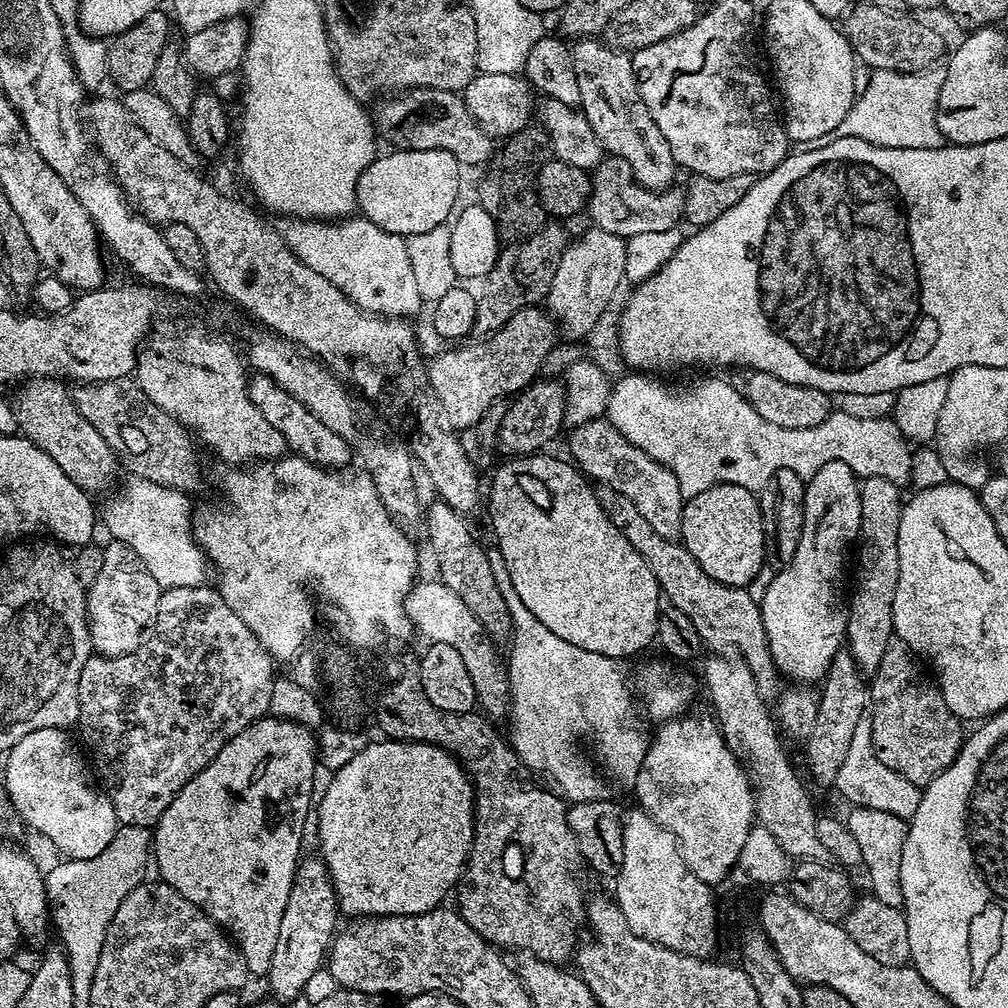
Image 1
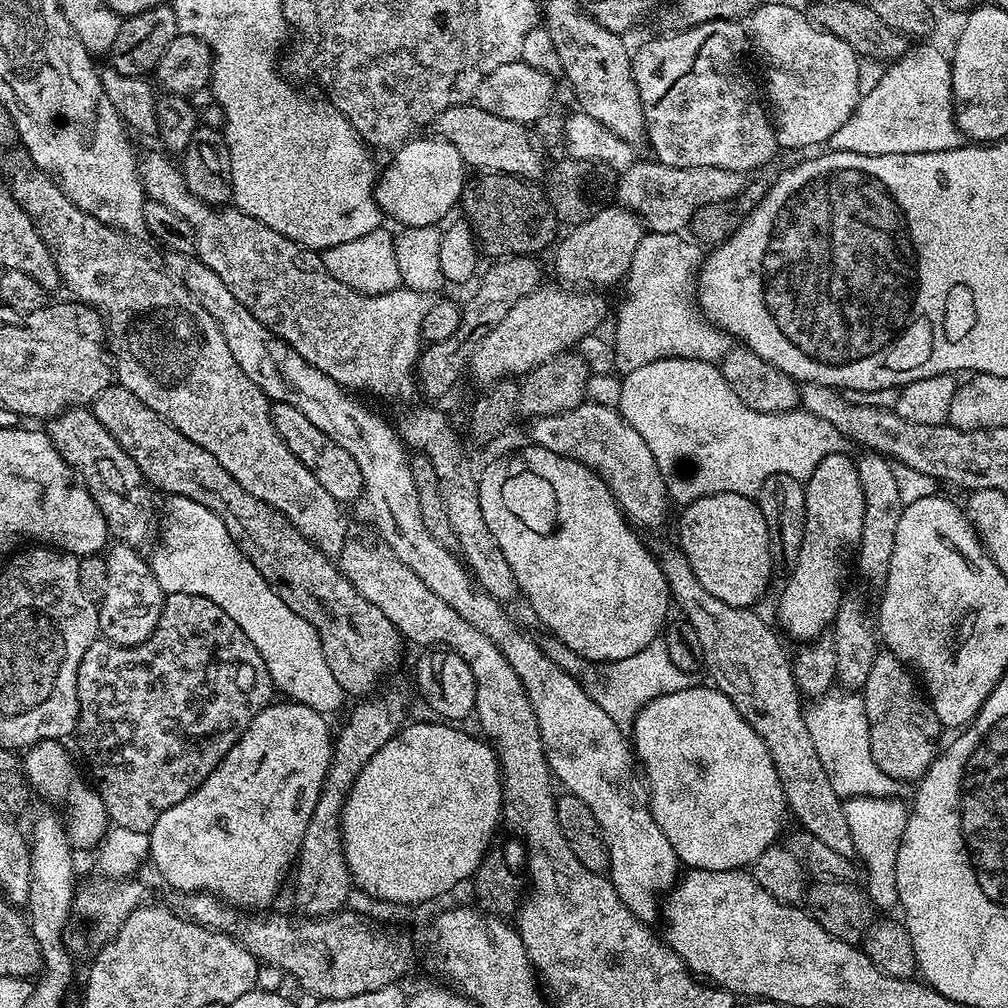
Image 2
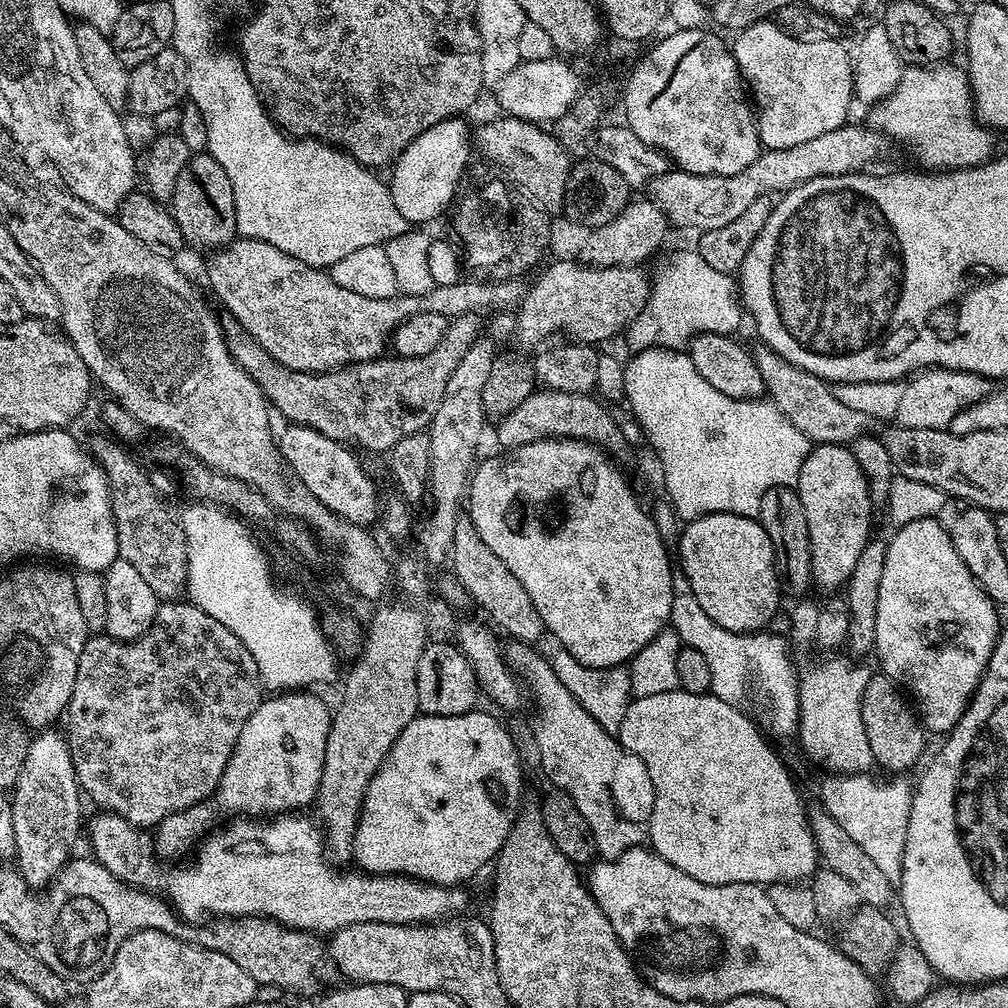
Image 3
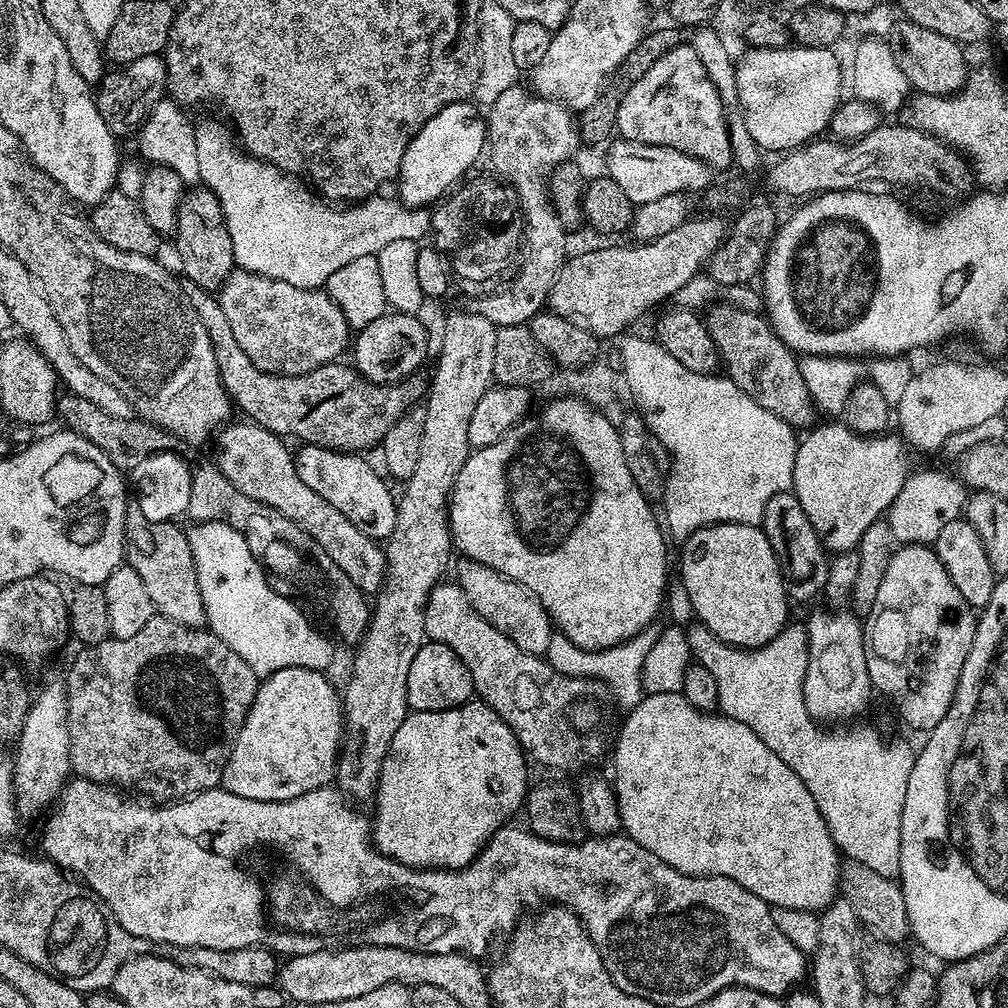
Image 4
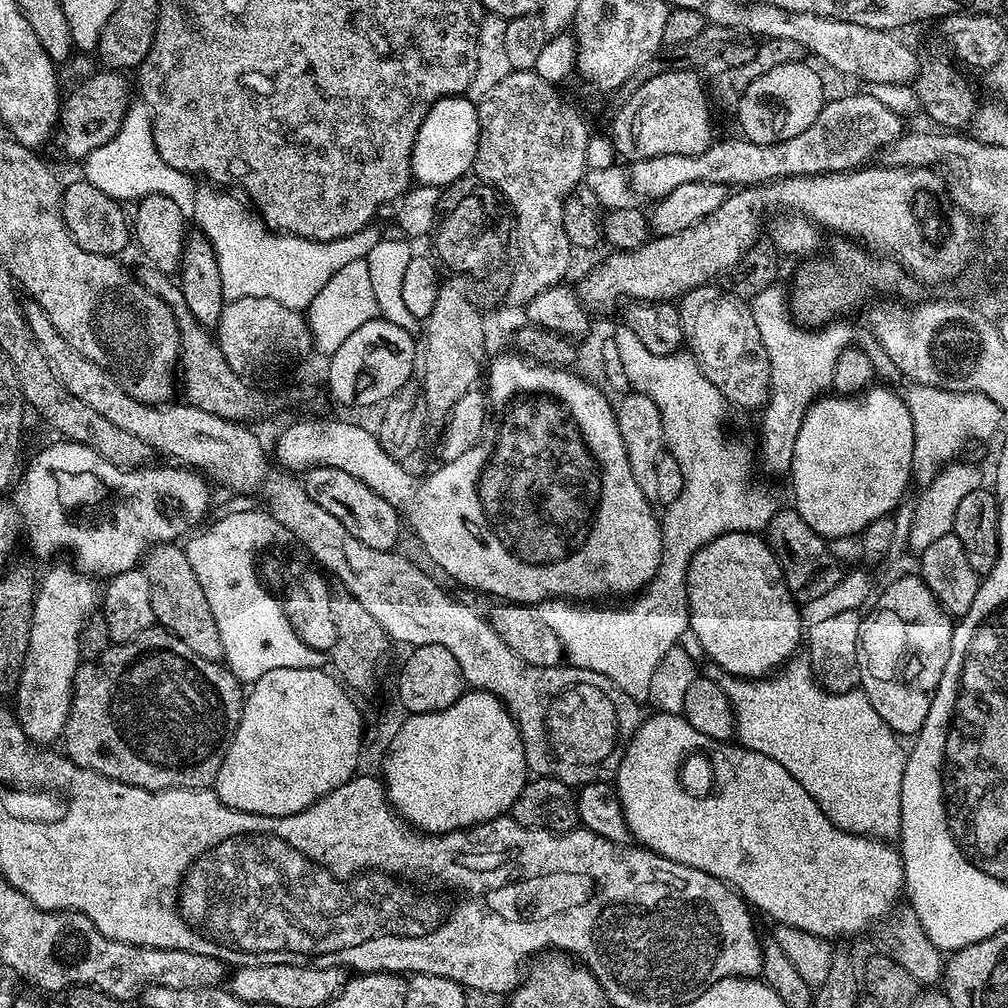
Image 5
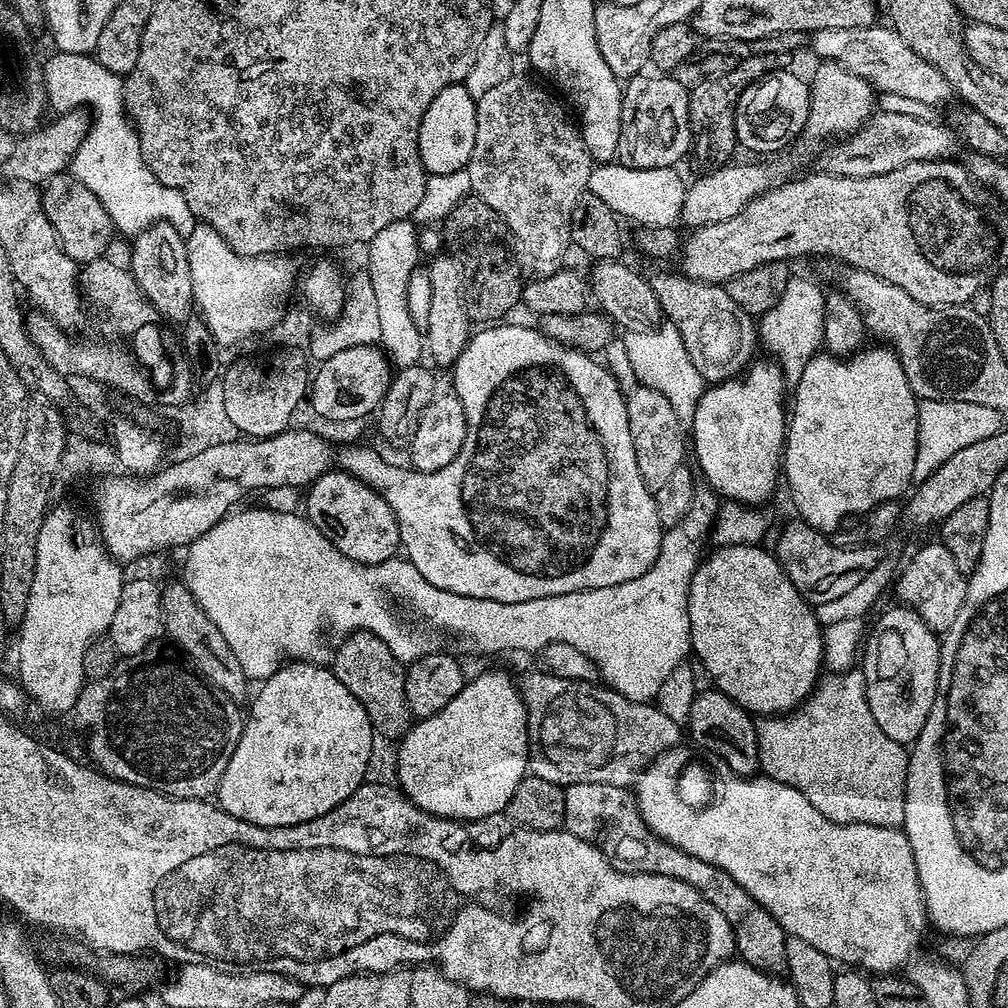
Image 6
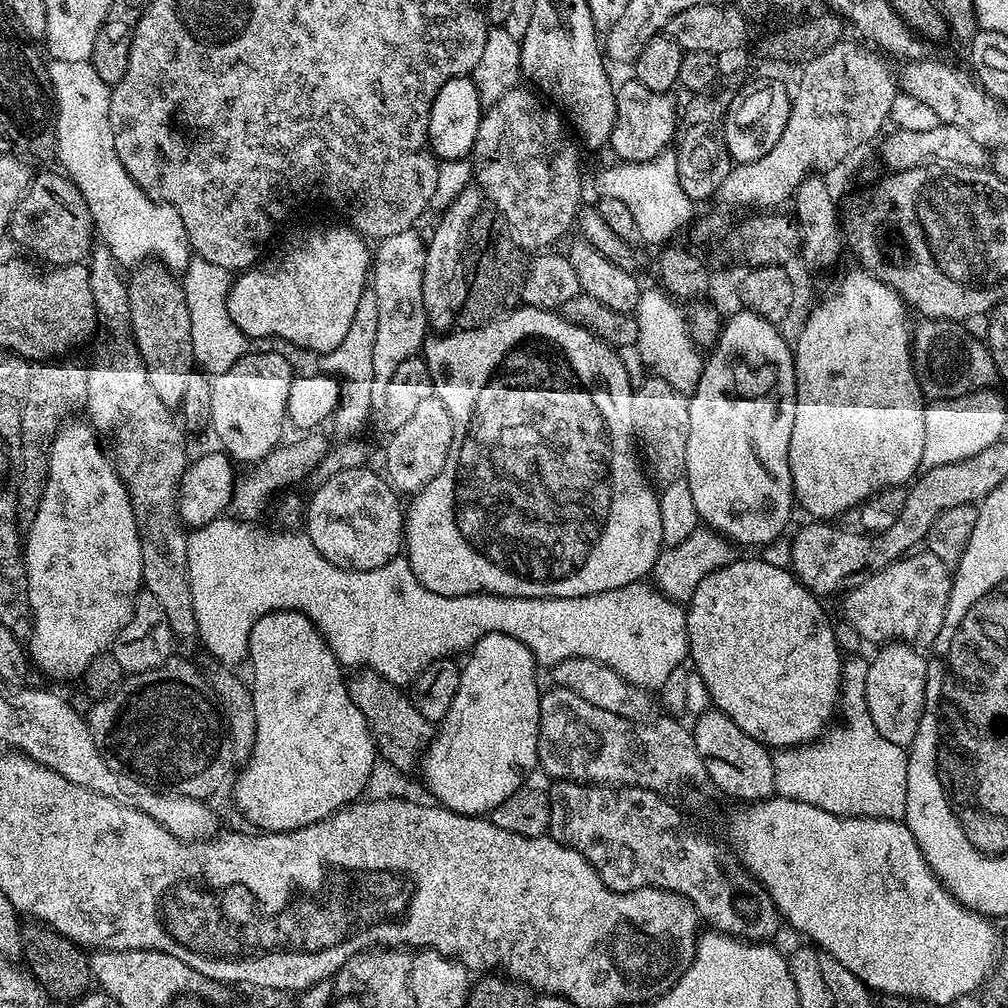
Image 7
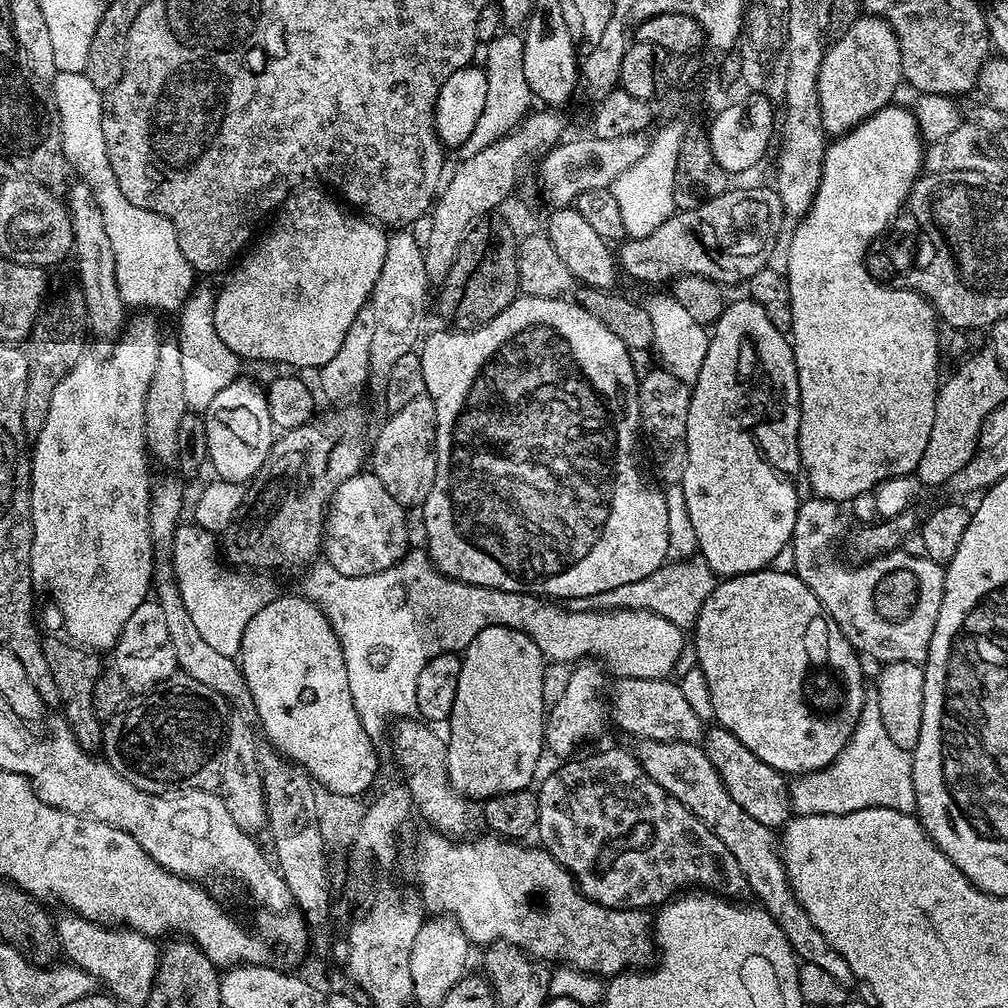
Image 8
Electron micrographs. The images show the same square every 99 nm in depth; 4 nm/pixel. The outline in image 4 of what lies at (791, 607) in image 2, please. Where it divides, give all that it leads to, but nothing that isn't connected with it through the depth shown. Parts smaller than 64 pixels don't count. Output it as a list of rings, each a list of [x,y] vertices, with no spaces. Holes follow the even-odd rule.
[[[843,422],[815,428],[807,433],[809,436],[805,440],[803,437],[797,443],[792,487],[802,510],[806,510],[806,518],[810,518],[810,526],[814,526],[825,549],[832,554],[850,552],[855,549],[862,534],[866,534],[870,525],[881,519],[894,502],[894,498],[898,498],[898,490],[902,490],[904,479],[910,474],[908,460],[904,457],[906,445],[899,435],[861,434],[853,432]]]

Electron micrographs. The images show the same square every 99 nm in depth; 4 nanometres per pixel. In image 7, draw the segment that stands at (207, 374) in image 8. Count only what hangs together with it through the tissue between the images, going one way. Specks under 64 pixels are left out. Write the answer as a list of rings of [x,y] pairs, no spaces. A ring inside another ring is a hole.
[[[192,258],[189,259],[187,268],[183,269],[182,283],[184,285],[186,306],[190,310],[190,338],[192,339],[193,361],[199,367],[201,364],[205,368],[205,370],[203,369],[205,373],[212,372],[211,375],[213,377],[220,376],[226,370],[230,370],[230,366],[234,366],[234,362],[238,362],[238,358],[242,358],[246,351],[246,345],[244,345],[246,343],[246,337],[244,332],[241,328],[236,327],[232,323],[232,319],[228,316],[230,273],[228,269],[222,266],[214,266],[205,260]]]

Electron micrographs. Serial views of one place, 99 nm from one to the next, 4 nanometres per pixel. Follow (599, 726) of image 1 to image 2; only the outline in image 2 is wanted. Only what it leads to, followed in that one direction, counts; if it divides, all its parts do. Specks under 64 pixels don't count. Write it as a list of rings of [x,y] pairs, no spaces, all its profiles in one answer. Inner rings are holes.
[[[555,638],[549,641],[548,646],[546,644],[549,659],[562,670],[575,676],[588,697],[598,702],[598,706],[602,706],[602,710],[606,710],[606,714],[610,714],[610,718],[614,718],[614,722],[621,726],[631,725],[636,715],[654,698],[686,690],[694,684],[689,673],[674,666],[674,661],[666,650],[666,642],[662,638],[650,642],[650,646],[642,646],[642,650],[638,650],[638,654],[630,654],[630,658],[607,662],[585,660],[577,652],[570,651],[562,641]]]

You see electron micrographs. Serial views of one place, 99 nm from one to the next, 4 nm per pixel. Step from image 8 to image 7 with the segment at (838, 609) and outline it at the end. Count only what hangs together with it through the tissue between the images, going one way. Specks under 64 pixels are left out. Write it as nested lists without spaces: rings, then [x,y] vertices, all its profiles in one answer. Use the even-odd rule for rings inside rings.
[[[913,551],[882,571],[875,572],[864,584],[851,589],[843,597],[844,616],[862,639],[869,640],[875,646],[889,642],[931,646],[936,643],[946,618],[952,593],[952,577],[950,569],[938,562],[932,552]]]

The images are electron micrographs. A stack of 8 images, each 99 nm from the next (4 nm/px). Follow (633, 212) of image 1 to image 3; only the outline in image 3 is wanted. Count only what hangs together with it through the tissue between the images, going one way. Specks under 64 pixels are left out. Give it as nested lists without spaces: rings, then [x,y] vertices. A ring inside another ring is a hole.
[[[845,122],[838,130],[810,138],[810,142],[802,142],[799,146],[790,146],[786,150],[769,148],[761,151],[760,157],[750,162],[746,170],[738,170],[738,174],[707,176],[679,170],[666,171],[654,177],[651,184],[647,185],[647,195],[662,210],[673,229],[696,228],[697,233],[702,233],[726,226],[726,222],[734,222],[734,218],[738,218],[754,202],[754,198],[783,194],[819,176],[837,176],[871,169],[875,165],[872,163],[884,152],[886,137],[883,132],[863,123],[852,123]]]

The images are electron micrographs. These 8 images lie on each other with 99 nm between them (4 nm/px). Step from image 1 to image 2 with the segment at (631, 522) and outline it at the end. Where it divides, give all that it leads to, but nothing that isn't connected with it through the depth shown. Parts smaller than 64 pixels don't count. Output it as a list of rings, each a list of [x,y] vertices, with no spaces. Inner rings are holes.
[[[679,547],[664,548],[658,552],[660,569],[668,583],[668,594],[673,605],[680,607],[679,615],[687,620],[690,626],[694,626],[694,631],[698,633],[698,639],[702,642],[702,654],[704,655],[704,668],[711,683],[746,718],[746,722],[766,742],[766,750],[770,750],[770,758],[774,762],[774,770],[778,770],[778,782],[784,791],[784,802],[789,813],[796,815],[796,820],[809,833],[811,839],[817,840],[823,846],[828,846],[834,850],[835,854],[856,856],[854,838],[850,838],[850,826],[846,823],[844,813],[844,800],[834,792],[826,772],[822,768],[818,753],[814,750],[814,743],[807,730],[804,721],[805,711],[800,706],[802,693],[795,684],[794,674],[792,673],[792,663],[790,654],[780,645],[778,637],[772,633],[772,628],[756,613],[752,608],[735,608],[726,606],[726,602],[718,602],[702,582],[694,574],[690,562],[685,558],[684,553]]]

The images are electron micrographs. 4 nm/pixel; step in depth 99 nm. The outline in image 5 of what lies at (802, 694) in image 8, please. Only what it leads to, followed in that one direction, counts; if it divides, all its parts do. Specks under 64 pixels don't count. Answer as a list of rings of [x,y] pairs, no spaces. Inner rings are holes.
[[[727,532],[714,542],[702,546],[694,558],[690,558],[688,567],[688,627],[691,635],[696,635],[696,640],[700,643],[700,648],[713,660],[715,666],[721,672],[728,672],[732,676],[743,676],[745,678],[764,678],[775,673],[777,669],[788,663],[793,656],[797,655],[800,642],[802,644],[802,623],[800,618],[800,607],[798,601],[792,597],[790,590],[784,581],[784,572],[780,569],[780,563],[776,561],[776,556],[772,552],[767,539],[763,535],[754,532]]]

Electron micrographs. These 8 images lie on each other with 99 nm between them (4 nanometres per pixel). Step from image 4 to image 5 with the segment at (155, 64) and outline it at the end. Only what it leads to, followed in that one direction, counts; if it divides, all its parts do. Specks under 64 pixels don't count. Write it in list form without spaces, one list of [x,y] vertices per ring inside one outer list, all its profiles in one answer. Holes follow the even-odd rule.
[[[99,70],[93,76],[88,76],[72,93],[67,93],[60,111],[58,121],[58,140],[60,148],[76,162],[83,161],[98,146],[113,140],[120,132],[124,117],[128,115],[130,101],[128,101],[127,75],[116,70]]]

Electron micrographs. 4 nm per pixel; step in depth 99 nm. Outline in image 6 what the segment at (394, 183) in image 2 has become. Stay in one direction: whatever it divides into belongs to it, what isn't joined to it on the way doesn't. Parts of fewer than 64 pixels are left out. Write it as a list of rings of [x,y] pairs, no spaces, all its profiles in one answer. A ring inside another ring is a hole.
[[[463,84],[446,86],[446,90],[430,102],[430,110],[426,110],[418,130],[418,150],[422,166],[429,176],[454,174],[454,170],[467,168],[470,150],[474,150],[474,130],[478,130],[476,102],[477,97],[469,94]]]

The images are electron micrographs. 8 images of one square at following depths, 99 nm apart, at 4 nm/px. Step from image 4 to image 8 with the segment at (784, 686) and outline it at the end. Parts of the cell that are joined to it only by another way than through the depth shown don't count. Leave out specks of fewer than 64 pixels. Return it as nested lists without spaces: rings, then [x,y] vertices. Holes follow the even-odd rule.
[[[865,695],[858,722],[838,758],[834,758],[834,762],[821,772],[809,772],[807,776],[793,779],[790,784],[790,799],[792,812],[797,816],[841,816],[867,808],[889,808],[909,814],[915,813],[912,758],[909,753],[894,746],[890,734],[886,734],[876,695]]]

